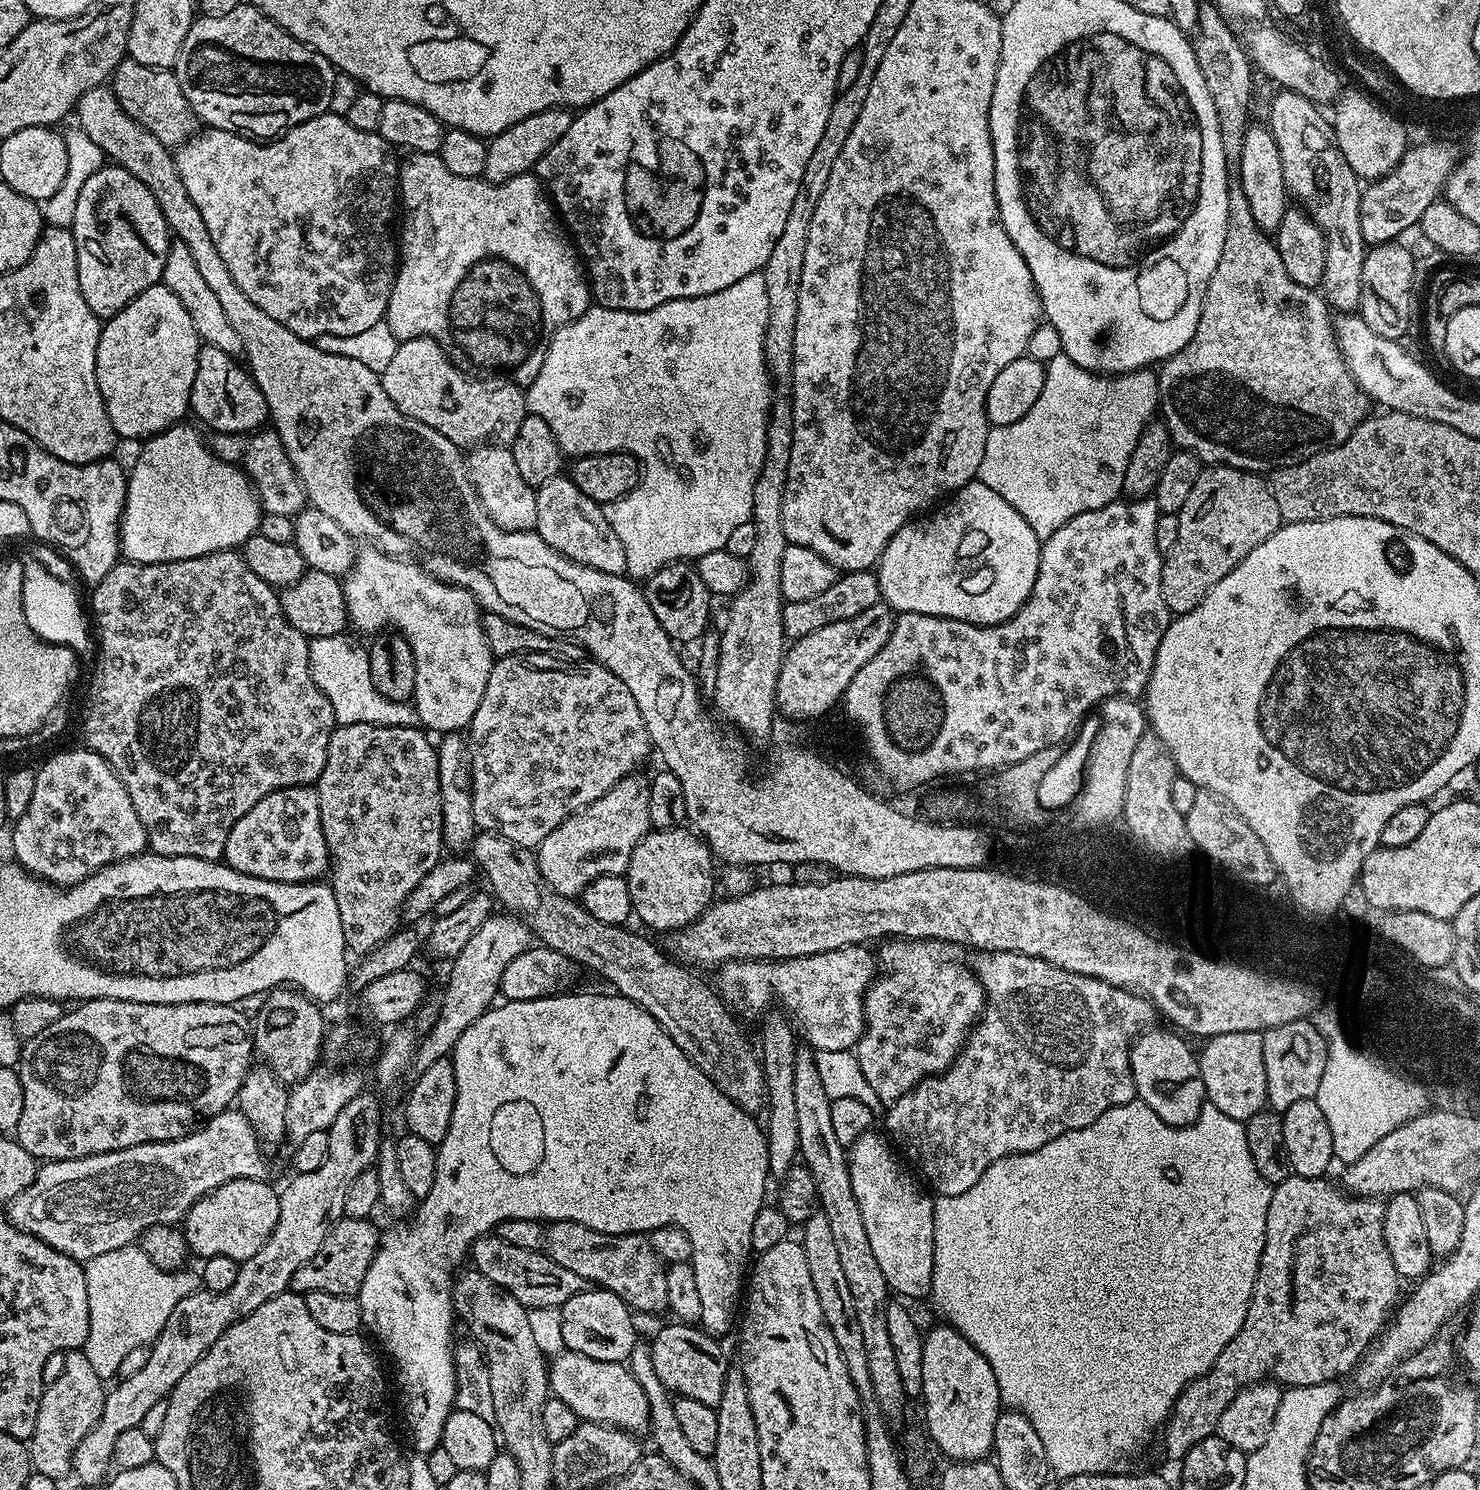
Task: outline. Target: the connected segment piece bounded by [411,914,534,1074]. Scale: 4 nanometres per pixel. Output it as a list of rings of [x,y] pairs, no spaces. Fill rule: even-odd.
[[[503,915],[489,916],[486,922],[482,922],[482,926],[478,926],[478,930],[474,930],[474,934],[470,934],[466,946],[462,946],[462,950],[458,950],[458,954],[451,957],[452,969],[448,972],[448,982],[443,985],[445,997],[441,1016],[438,1022],[434,1022],[428,1036],[417,1043],[416,1056],[412,1059],[411,1066],[413,1073],[425,1072],[429,1066],[434,1066],[434,1062],[445,1059],[454,1050],[458,1038],[466,1034],[468,1027],[483,1012],[493,1007],[492,995],[497,995],[503,970],[533,943],[534,937],[520,917]]]

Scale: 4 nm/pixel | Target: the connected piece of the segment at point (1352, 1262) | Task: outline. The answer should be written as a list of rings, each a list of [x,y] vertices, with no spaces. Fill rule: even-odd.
[[[1290,1174],[1281,1184],[1277,1184],[1272,1188],[1270,1206],[1266,1210],[1264,1249],[1262,1250],[1262,1258],[1260,1259],[1254,1290],[1250,1298],[1250,1306],[1246,1310],[1246,1322],[1242,1322],[1242,1330],[1238,1330],[1238,1334],[1234,1334],[1234,1338],[1230,1338],[1226,1350],[1222,1350],[1222,1354],[1218,1354],[1216,1364],[1210,1366],[1210,1370],[1206,1370],[1206,1374],[1202,1374],[1194,1382],[1187,1384],[1182,1390],[1182,1394],[1178,1394],[1178,1398],[1172,1407],[1172,1413],[1164,1421],[1162,1429],[1164,1452],[1170,1459],[1176,1460],[1175,1462],[1183,1461],[1185,1454],[1194,1446],[1198,1446],[1198,1442],[1202,1442],[1207,1436],[1213,1435],[1217,1431],[1222,1418],[1222,1410],[1226,1410],[1226,1406],[1230,1406],[1230,1402],[1234,1402],[1236,1395],[1243,1388],[1250,1387],[1251,1384],[1259,1384],[1269,1380],[1284,1388],[1318,1386],[1322,1382],[1339,1381],[1340,1376],[1346,1375],[1348,1371],[1349,1375],[1359,1365],[1370,1345],[1381,1335],[1390,1313],[1397,1307],[1402,1296],[1402,1292],[1400,1294],[1402,1278],[1398,1274],[1398,1270],[1394,1270],[1394,1261],[1390,1259],[1390,1250],[1386,1250],[1384,1206],[1385,1201],[1383,1199],[1351,1195],[1345,1192],[1343,1187],[1336,1185],[1335,1188],[1328,1181],[1328,1178],[1306,1178],[1305,1176]]]

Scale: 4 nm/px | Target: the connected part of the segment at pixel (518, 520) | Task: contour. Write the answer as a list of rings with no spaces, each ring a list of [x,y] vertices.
[[[489,443],[476,446],[467,453],[468,475],[488,517],[506,532],[526,532],[536,526],[536,488],[526,484],[518,474],[511,447]]]

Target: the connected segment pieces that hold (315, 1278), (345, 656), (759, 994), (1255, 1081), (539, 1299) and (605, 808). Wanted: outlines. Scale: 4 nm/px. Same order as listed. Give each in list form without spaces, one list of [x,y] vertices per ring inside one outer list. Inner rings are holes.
[[[349,1216],[337,1220],[326,1234],[322,1246],[318,1246],[318,1254],[314,1254],[306,1266],[298,1266],[292,1279],[291,1291],[303,1294],[326,1290],[326,1294],[356,1296],[362,1286],[362,1278],[366,1278],[366,1270],[370,1270],[376,1247],[380,1244],[381,1233],[376,1232],[372,1223],[371,1219],[359,1220]]]
[[[344,634],[338,636],[313,636],[308,642],[310,674],[314,678],[318,690],[322,690],[322,694],[326,694],[326,702],[330,702],[330,706],[334,710],[337,725],[348,723],[373,723],[374,726],[394,727],[415,725],[417,718],[413,705],[411,703],[390,702],[390,698],[382,698],[382,694],[378,694],[378,690],[374,690],[374,681],[370,678],[367,647],[361,646],[359,648],[354,641],[347,640],[346,637],[347,635]]]
[[[853,946],[779,962],[729,960],[719,965],[718,992],[729,1005],[741,1000],[746,1011],[760,1013],[769,1007],[772,996],[780,996],[800,1019],[799,1031],[802,1036],[804,1031],[809,1040],[805,1041],[816,1052],[846,1052],[855,1049],[864,1032],[864,994],[878,970],[877,959],[868,950]]]
[[[1239,1032],[1238,1034],[1218,1034],[1203,1041],[1204,1049],[1199,1049],[1198,1059],[1202,1070],[1204,1095],[1222,1114],[1241,1122],[1254,1114],[1265,1111],[1266,1065],[1262,1063],[1262,1035],[1259,1032]]]
[[[495,1234],[479,1236],[470,1249],[470,1264],[475,1271],[486,1274],[490,1282],[502,1286],[525,1308],[550,1308],[565,1304],[574,1294],[587,1292],[590,1285],[586,1278],[558,1266],[543,1251],[522,1250],[522,1246],[510,1246],[502,1242]],[[472,1260],[472,1264],[471,1264]]]
[[[633,774],[622,778],[598,802],[567,816],[535,849],[538,870],[559,896],[579,897],[585,886],[599,876],[624,876],[634,846],[652,828],[648,780]]]

